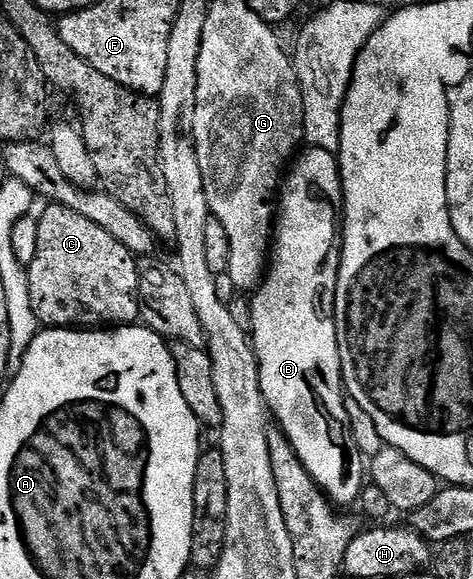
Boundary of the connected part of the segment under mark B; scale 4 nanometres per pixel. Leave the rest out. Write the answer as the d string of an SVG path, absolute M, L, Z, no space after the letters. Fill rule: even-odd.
M306 147L292 161L287 175L279 189L279 207L275 212L275 231L271 237L271 263L268 265L265 278L261 282L251 300L251 311L253 313L253 330L251 333L251 343L253 351L257 354L257 369L261 372L261 393L265 399L265 407L269 409L276 427L284 432L285 437L291 442L299 462L311 474L311 478L321 488L322 492L333 501L334 505L341 504L356 505L361 499L362 489L367 484L367 464L361 461L361 452L357 449L357 444L353 441L353 436L349 433L349 424L345 421L345 404L347 396L343 391L341 382L341 359L339 358L339 342L337 341L337 331L333 321L333 311L335 310L335 294L337 293L337 275L341 265L341 249L343 247L343 216L342 208L345 202L345 195L341 192L341 165L338 157L327 150Z

